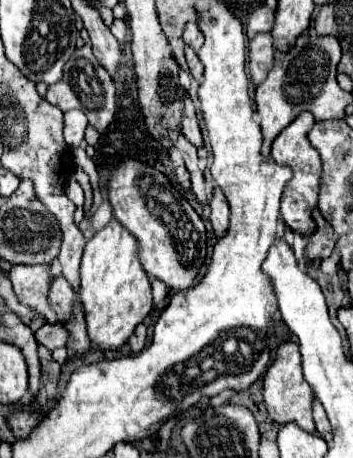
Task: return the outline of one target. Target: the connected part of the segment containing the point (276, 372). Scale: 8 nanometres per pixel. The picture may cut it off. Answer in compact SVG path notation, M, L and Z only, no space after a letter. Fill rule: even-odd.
M282 343L278 347L278 355L264 375L264 403L272 421L280 425L292 421L306 433L316 433L314 421L312 421L314 395L312 395L310 385L302 377L302 355L296 343Z

